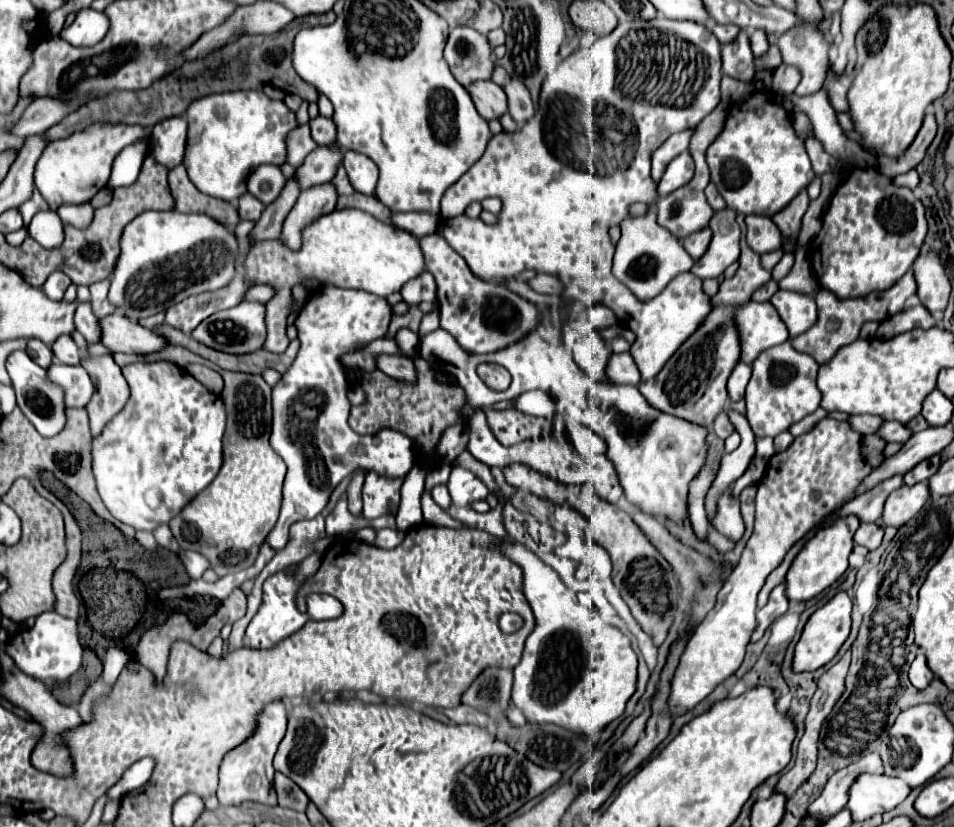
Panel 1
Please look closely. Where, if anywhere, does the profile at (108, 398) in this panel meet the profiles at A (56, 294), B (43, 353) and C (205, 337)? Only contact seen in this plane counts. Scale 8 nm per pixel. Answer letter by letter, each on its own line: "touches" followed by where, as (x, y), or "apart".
A: apart
B: apart
C: apart

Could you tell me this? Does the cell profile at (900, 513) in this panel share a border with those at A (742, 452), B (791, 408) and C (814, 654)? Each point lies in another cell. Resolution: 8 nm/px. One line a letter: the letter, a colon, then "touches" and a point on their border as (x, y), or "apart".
A: apart
B: apart
C: apart

